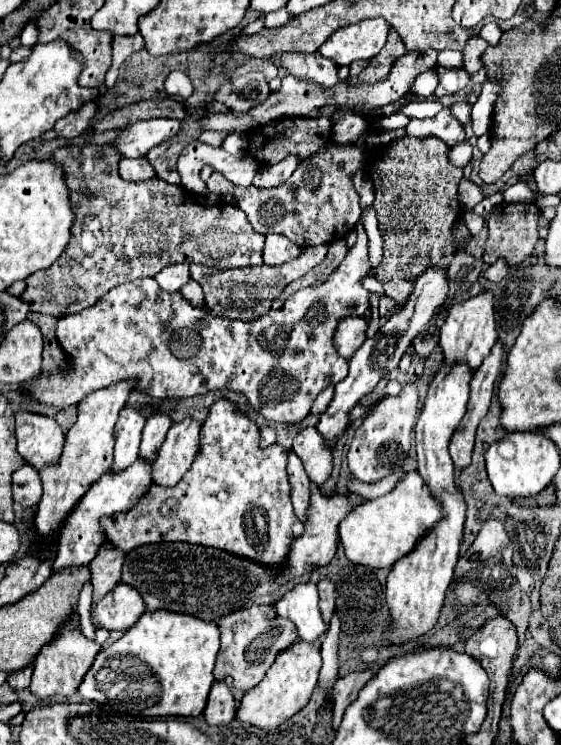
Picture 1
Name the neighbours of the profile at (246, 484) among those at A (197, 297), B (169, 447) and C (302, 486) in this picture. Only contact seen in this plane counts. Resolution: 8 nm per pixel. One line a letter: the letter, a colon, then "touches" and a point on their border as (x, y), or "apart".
A: apart
B: touches (190, 465)
C: touches (291, 490)

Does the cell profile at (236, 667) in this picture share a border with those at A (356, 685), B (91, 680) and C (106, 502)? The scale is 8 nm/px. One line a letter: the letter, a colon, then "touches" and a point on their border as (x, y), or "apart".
A: apart
B: touches (217, 652)
C: apart

